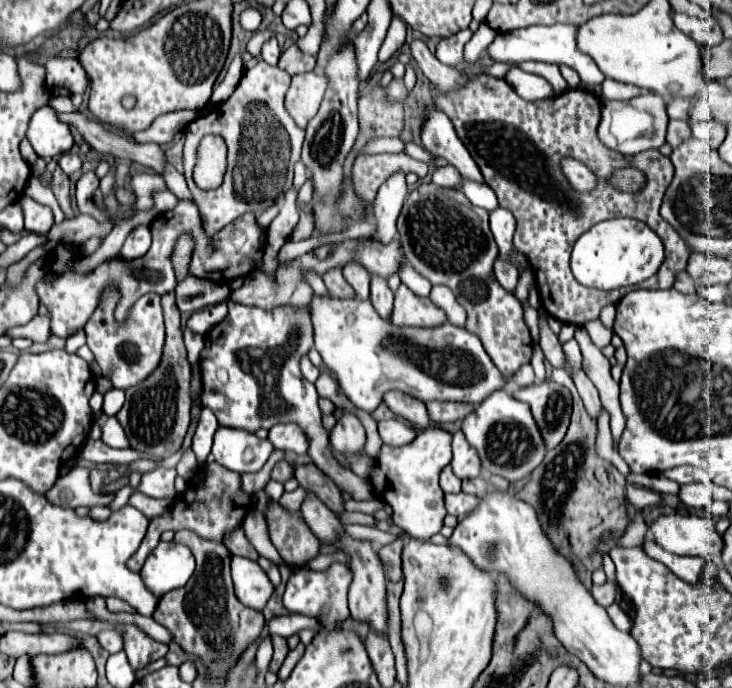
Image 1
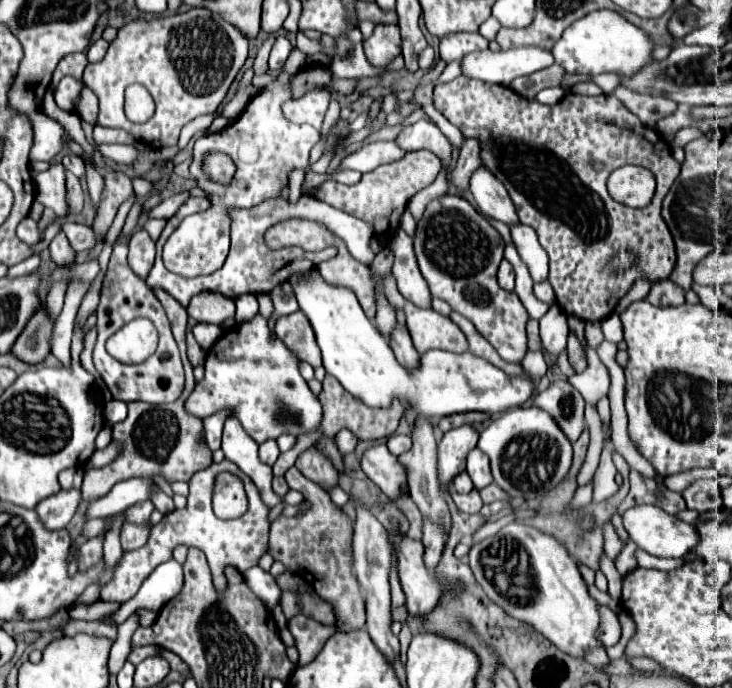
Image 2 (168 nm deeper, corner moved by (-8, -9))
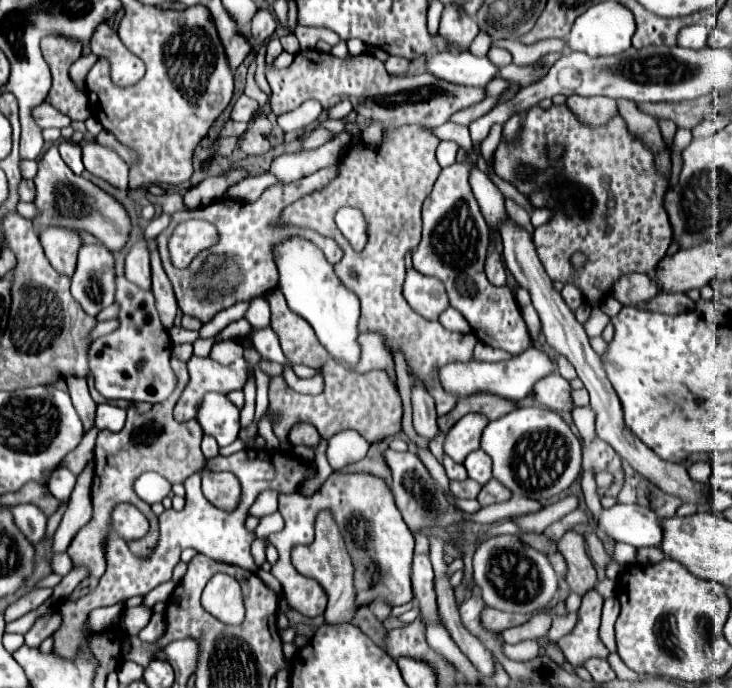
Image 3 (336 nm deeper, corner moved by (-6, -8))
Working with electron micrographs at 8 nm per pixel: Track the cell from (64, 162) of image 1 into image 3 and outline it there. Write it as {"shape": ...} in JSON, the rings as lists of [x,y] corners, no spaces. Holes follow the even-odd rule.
{"shape":[[[61,142],[59,144],[59,152],[61,152],[61,158],[63,162],[75,172],[75,174],[81,174],[85,168],[83,168],[83,162],[81,162],[81,146],[79,144],[71,144],[71,142]]]}

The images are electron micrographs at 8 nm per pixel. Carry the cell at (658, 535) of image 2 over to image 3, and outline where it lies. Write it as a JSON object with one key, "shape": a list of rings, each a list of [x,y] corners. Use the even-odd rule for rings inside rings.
{"shape":[[[615,504],[601,512],[599,524],[611,538],[635,548],[655,548],[663,540],[661,518],[647,506]]]}

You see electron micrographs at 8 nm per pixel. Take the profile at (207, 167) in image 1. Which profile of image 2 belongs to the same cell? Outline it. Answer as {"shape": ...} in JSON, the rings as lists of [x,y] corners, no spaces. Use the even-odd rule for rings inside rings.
{"shape":[[[209,155],[209,159],[205,159],[205,171],[211,175],[211,179],[229,183],[233,177],[233,163],[229,163],[229,159],[223,155]]]}

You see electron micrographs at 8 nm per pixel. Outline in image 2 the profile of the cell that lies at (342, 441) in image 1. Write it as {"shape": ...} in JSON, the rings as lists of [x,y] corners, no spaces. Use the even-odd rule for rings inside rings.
{"shape":[[[379,443],[365,451],[361,469],[391,501],[397,501],[401,497],[403,485],[407,485],[407,469],[395,455],[389,453],[385,443]]]}

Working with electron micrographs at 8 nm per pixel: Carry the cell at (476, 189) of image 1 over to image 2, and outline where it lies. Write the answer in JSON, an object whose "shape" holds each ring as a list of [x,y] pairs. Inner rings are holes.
{"shape":[[[515,225],[515,227],[511,227],[511,235],[513,235],[515,247],[519,251],[519,257],[527,265],[533,281],[543,281],[547,277],[547,255],[539,245],[533,227]]]}

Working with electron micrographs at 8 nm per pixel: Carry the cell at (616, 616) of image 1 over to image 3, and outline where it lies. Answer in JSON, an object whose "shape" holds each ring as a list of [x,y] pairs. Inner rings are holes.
{"shape":[[[593,588],[583,596],[581,602],[581,620],[575,624],[575,628],[559,640],[559,646],[571,666],[581,666],[587,658],[599,656],[607,658],[609,650],[599,638],[599,626],[601,626],[601,608],[603,608],[603,596],[597,594]]]}

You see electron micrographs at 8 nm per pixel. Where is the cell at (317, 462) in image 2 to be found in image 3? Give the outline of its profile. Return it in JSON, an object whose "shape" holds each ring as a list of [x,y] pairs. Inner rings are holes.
{"shape":[[[297,424],[297,426],[291,430],[291,434],[289,434],[289,442],[291,442],[293,446],[307,446],[307,448],[311,448],[313,452],[317,452],[319,440],[321,440],[321,436],[319,436],[319,432],[315,430],[315,426],[311,426],[311,424]]]}

